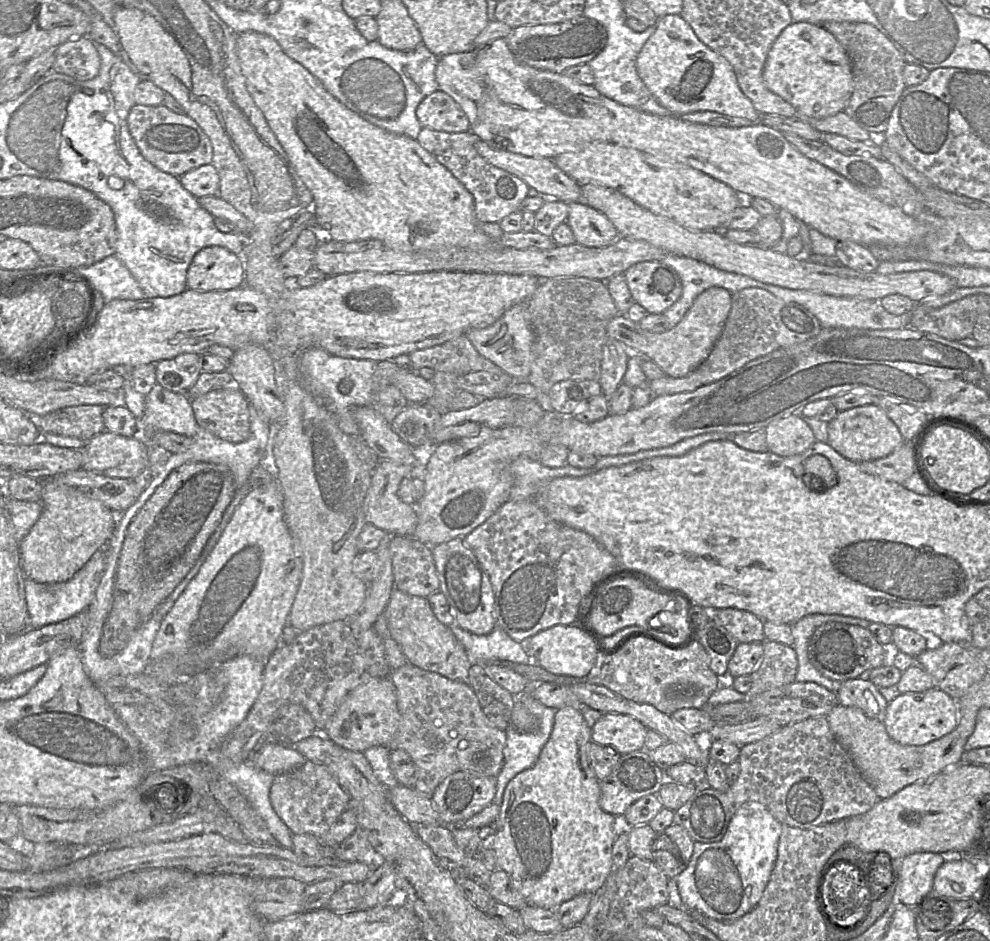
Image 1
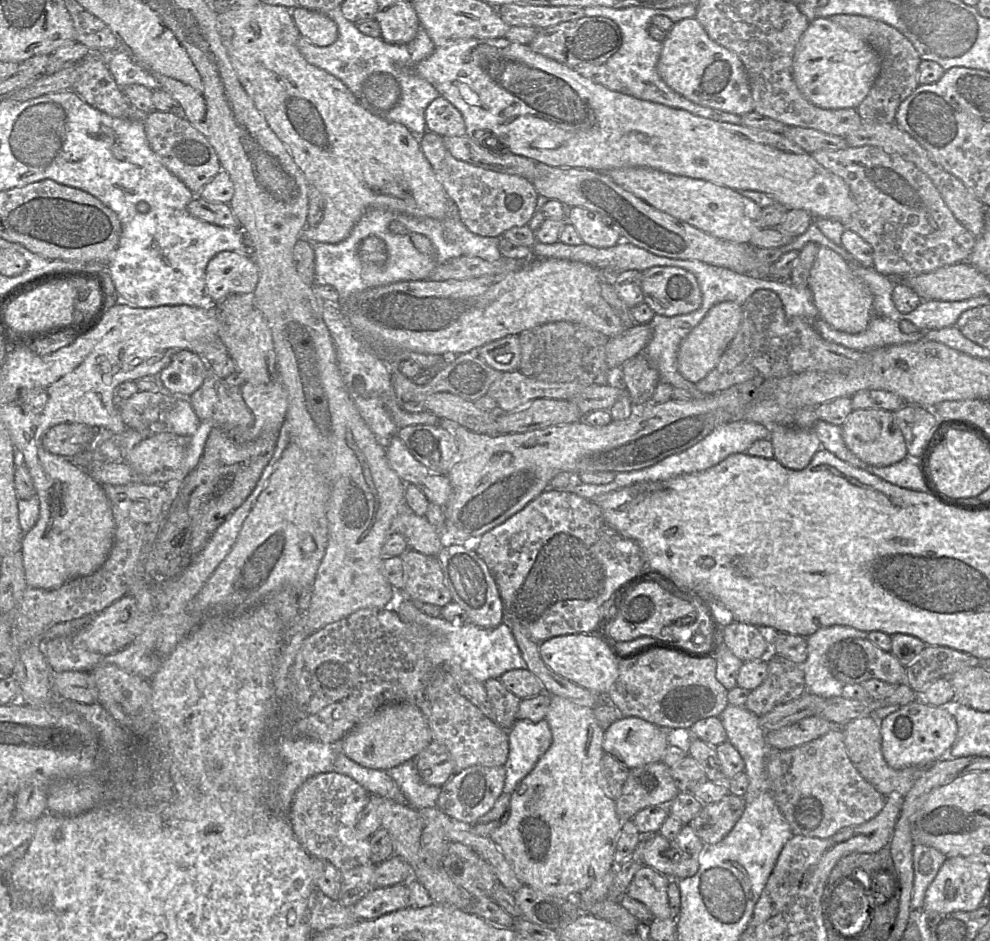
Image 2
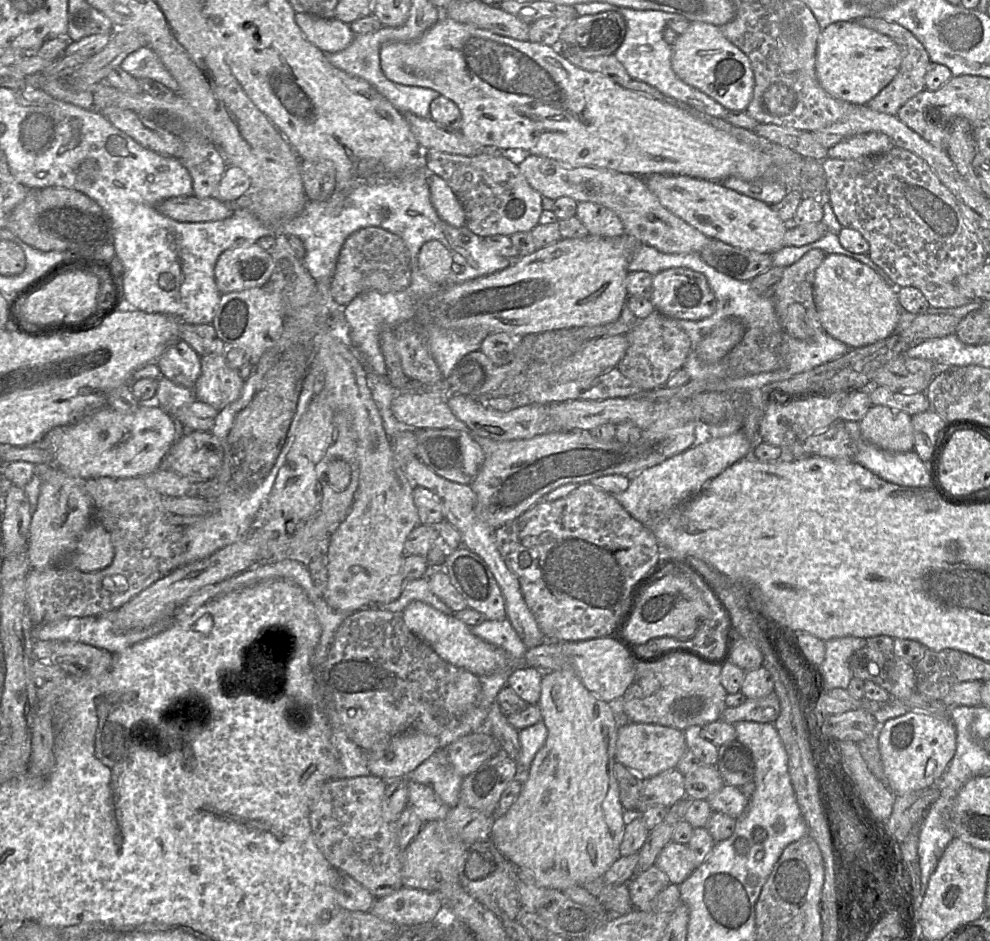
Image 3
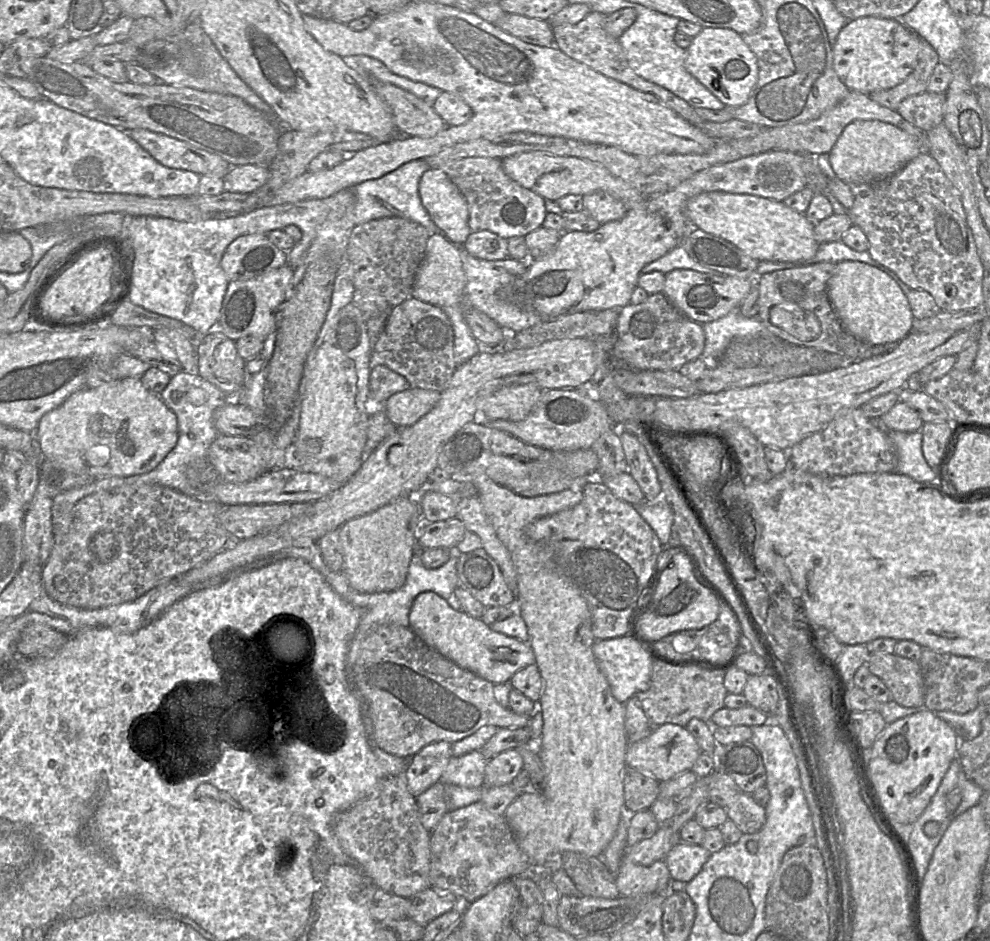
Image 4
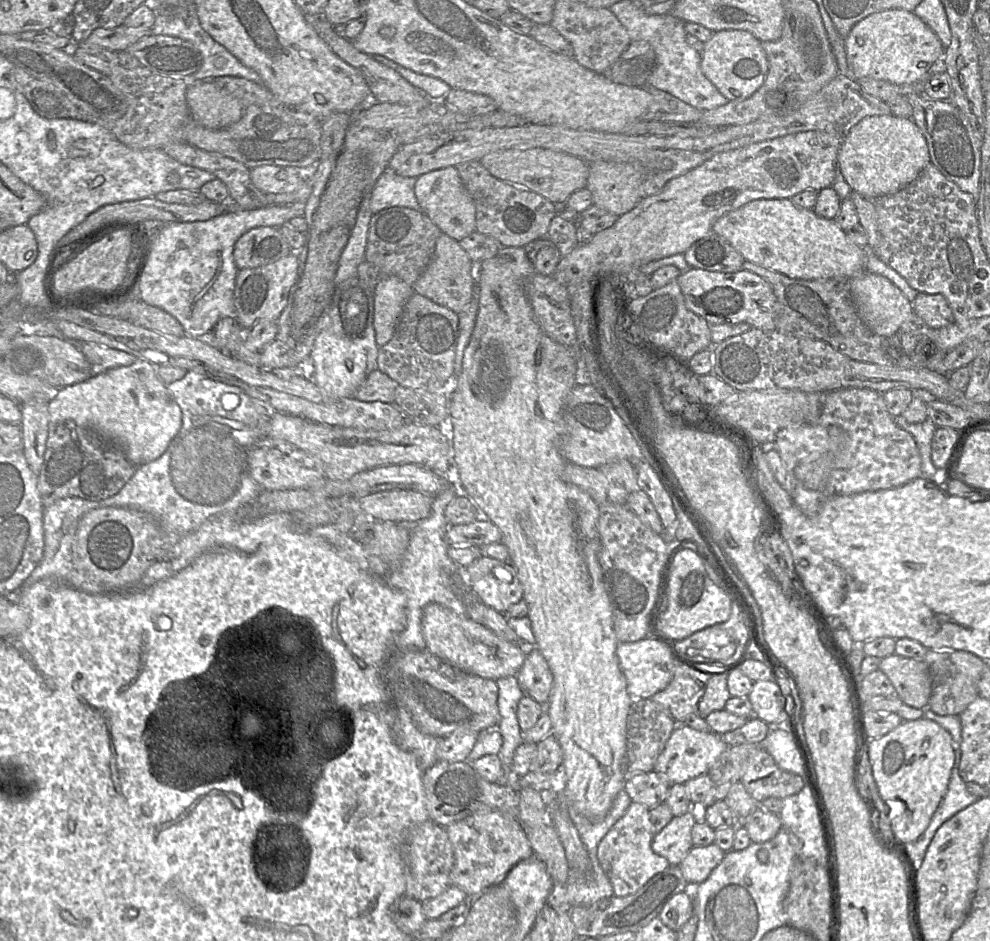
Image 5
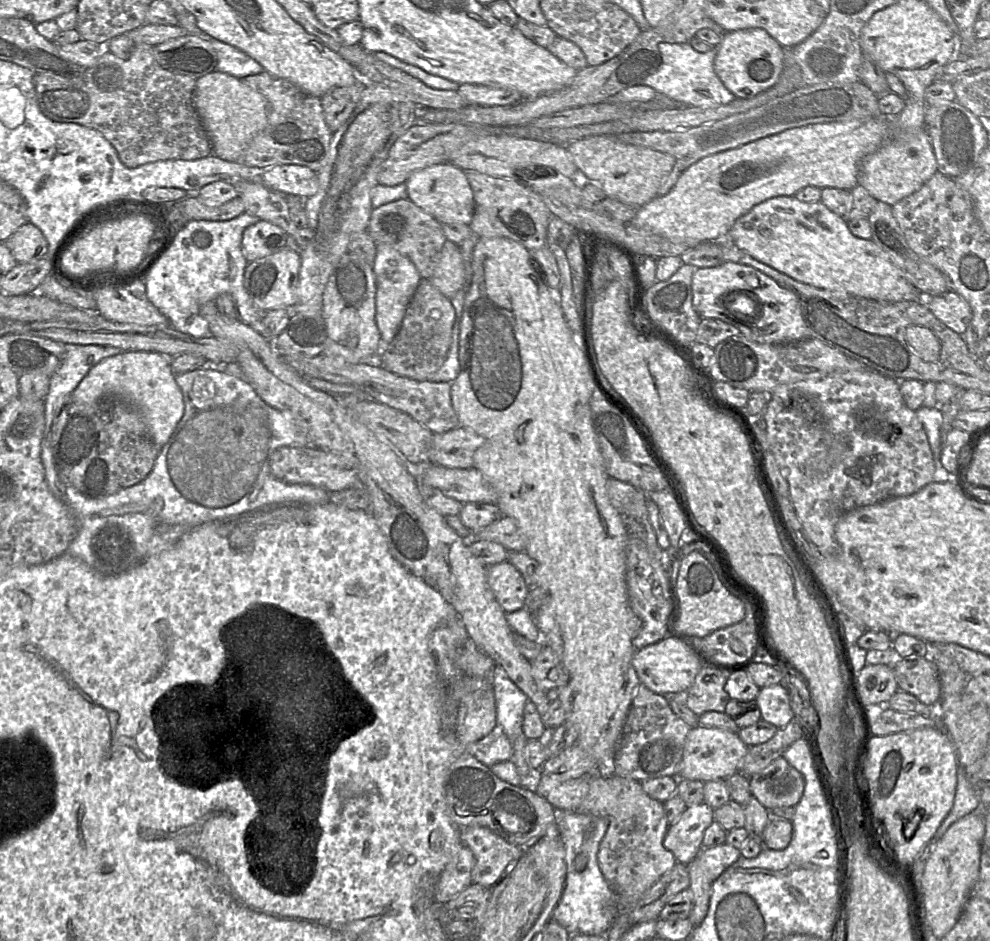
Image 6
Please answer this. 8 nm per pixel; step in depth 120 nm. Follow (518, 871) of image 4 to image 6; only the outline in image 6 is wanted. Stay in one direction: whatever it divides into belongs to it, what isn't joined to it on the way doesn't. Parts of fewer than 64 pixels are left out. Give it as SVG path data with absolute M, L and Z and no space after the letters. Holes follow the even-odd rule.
M487 827L459 828L464 845L472 851L475 858L471 872L472 884L493 887L524 853L523 848L508 843Z

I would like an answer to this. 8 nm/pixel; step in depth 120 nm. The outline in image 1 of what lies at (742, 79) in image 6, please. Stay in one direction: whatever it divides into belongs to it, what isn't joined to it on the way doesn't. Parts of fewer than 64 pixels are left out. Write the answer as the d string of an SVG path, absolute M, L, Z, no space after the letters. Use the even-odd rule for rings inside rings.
M678 14L659 18L655 32L637 56L636 68L656 101L672 115L713 111L761 123L760 112L739 88L730 63L706 46Z

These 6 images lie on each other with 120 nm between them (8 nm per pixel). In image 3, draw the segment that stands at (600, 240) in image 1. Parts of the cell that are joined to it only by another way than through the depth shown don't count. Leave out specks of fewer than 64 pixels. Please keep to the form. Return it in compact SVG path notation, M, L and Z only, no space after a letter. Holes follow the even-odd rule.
M578 202L575 215L586 227L589 235L617 237L625 233L618 215L600 204Z

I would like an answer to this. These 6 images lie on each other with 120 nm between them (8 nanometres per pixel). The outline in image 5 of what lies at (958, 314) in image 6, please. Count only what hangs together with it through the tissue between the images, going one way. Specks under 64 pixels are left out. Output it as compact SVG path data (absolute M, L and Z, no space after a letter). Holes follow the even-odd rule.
M918 292L912 301L914 313L929 327L938 329L955 322L952 310L941 294Z

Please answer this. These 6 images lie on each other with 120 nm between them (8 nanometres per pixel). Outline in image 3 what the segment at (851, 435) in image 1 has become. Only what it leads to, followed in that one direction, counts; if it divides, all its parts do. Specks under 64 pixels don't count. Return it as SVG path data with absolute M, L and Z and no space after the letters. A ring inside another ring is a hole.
M872 406L860 420L861 434L869 443L889 452L914 449L911 416L886 406Z

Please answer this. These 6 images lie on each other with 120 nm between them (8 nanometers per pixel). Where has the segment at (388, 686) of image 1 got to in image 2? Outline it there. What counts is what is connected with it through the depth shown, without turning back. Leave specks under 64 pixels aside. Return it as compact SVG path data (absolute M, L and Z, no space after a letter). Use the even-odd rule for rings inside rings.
M390 703L351 729L340 741L339 751L361 766L387 771L414 759L433 742L425 716L416 704Z

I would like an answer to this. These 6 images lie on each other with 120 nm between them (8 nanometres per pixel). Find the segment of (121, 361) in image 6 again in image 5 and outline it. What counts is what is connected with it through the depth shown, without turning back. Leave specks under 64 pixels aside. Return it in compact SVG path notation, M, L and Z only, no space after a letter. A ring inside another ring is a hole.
M137 358L129 366L119 366L89 379L59 388L48 405L49 422L72 420L103 439L120 445L127 459L141 466L159 458L177 435L182 411L156 373L156 366Z

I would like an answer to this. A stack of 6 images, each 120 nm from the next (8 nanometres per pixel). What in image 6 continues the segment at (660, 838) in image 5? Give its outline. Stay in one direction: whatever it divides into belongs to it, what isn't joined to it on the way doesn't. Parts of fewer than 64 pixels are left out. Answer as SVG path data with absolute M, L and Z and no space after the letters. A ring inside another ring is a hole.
M706 803L687 807L669 826L663 846L674 855L678 863L687 866L699 855L704 832L714 822L713 811Z

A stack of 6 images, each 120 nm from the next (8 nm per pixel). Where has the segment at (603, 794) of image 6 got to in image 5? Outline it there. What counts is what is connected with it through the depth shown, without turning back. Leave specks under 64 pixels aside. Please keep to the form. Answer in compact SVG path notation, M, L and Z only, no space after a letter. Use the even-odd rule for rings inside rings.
M631 802L624 816L612 826L597 847L599 864L612 884L614 896L625 897L635 893L652 877L670 866L667 859L655 854L651 848L655 833L653 832L653 827L650 822L649 811L650 809L643 804Z

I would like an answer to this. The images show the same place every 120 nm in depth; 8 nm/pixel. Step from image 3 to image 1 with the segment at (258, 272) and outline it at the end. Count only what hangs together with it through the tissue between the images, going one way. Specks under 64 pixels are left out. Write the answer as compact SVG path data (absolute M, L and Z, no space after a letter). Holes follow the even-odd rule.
M221 246L200 250L186 277L187 289L203 292L231 290L245 282L244 260Z

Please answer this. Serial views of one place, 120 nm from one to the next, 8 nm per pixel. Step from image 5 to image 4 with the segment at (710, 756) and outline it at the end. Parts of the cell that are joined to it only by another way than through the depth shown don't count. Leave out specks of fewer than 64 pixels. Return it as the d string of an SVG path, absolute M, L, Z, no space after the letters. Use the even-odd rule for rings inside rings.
M668 723L657 726L648 737L629 743L625 761L628 766L664 782L681 772L690 771L701 753L695 738L686 727Z

